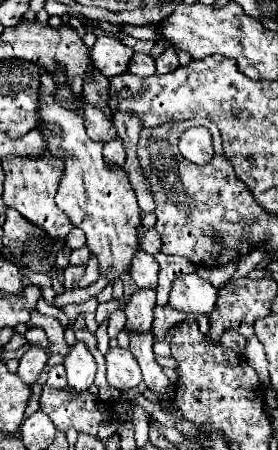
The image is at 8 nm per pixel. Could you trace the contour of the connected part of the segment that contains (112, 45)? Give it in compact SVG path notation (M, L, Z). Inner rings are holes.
M100 35L90 51L90 59L94 67L100 69L104 77L114 77L128 71L126 65L132 55L134 51L126 47L116 35Z

